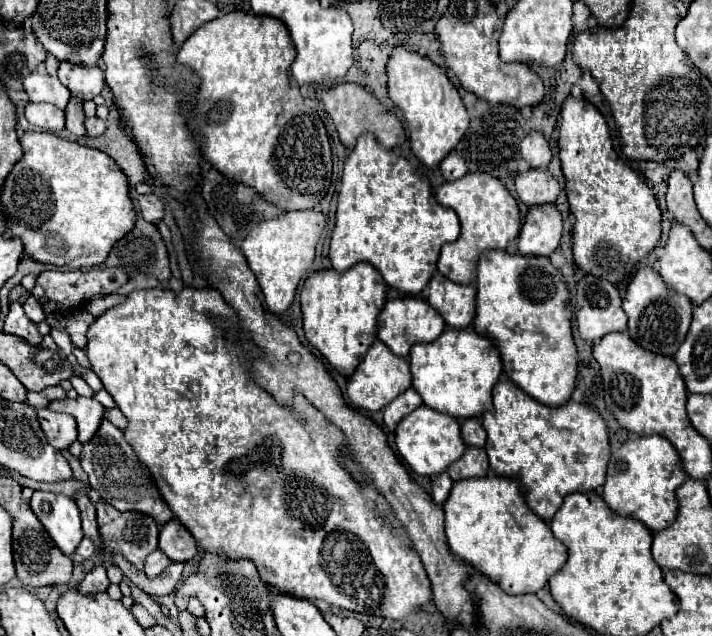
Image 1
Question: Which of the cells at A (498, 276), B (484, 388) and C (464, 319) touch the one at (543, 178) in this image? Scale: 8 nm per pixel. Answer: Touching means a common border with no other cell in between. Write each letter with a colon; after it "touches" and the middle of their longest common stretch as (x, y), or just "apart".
A: apart
B: apart
C: apart

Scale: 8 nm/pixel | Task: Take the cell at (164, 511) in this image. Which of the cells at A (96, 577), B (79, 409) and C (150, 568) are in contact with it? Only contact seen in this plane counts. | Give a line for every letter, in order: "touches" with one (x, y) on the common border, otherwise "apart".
A: apart
B: touches (95, 431)
C: apart

